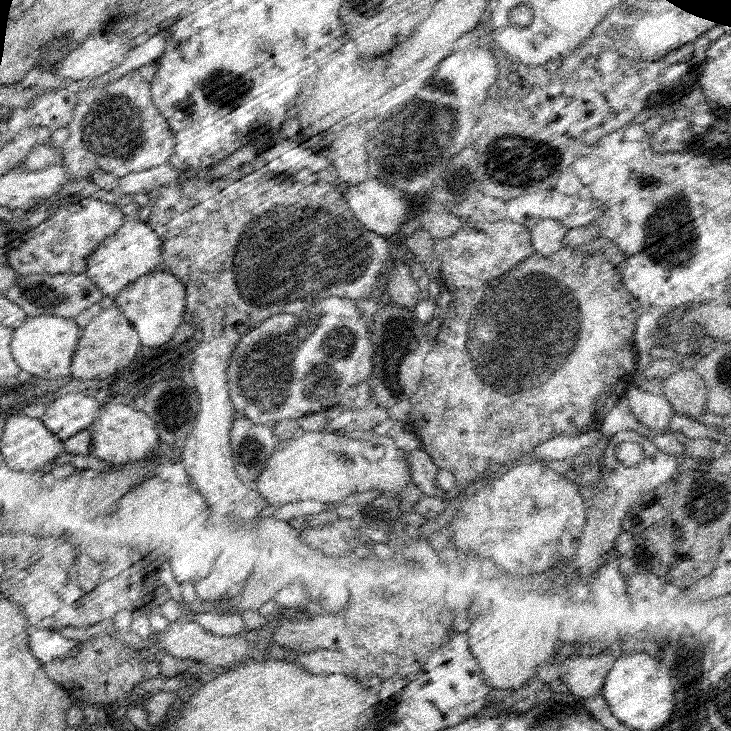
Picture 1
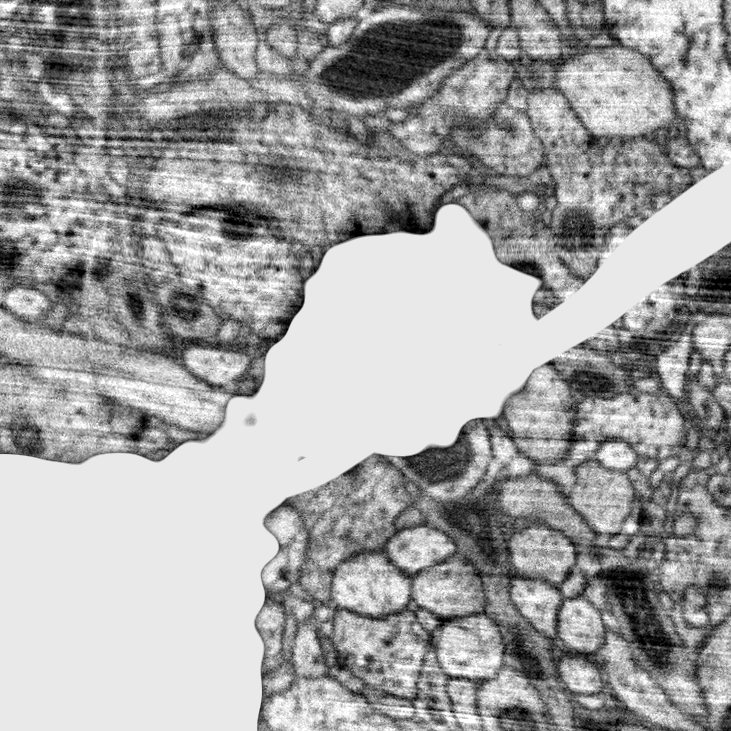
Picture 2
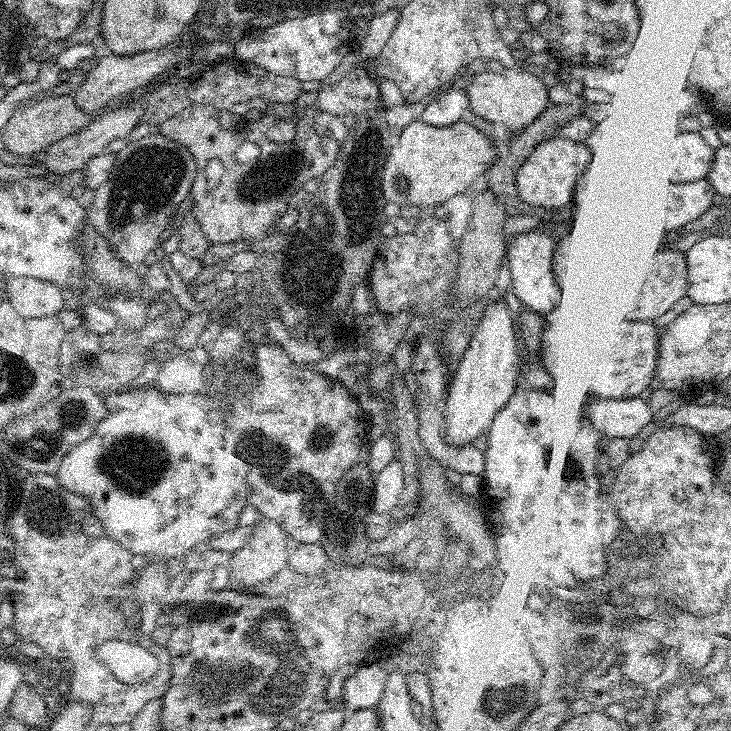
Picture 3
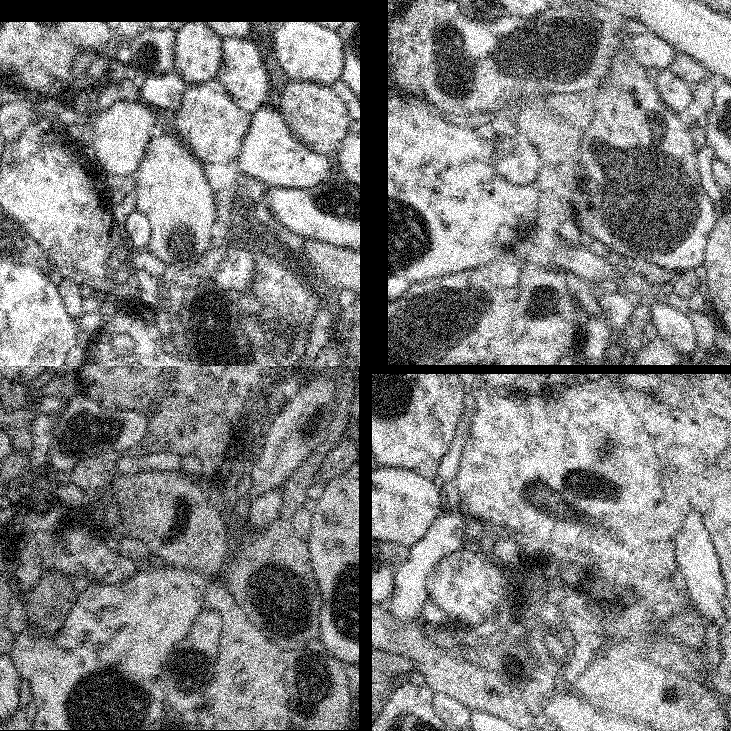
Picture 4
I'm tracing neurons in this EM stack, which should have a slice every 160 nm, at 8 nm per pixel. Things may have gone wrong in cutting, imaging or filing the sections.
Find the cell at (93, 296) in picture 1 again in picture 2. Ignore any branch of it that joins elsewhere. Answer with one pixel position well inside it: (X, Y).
(434, 708)

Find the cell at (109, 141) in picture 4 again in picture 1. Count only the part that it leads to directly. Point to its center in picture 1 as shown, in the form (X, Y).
(152, 510)

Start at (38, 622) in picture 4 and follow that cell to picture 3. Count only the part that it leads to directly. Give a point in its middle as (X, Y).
(31, 129)

